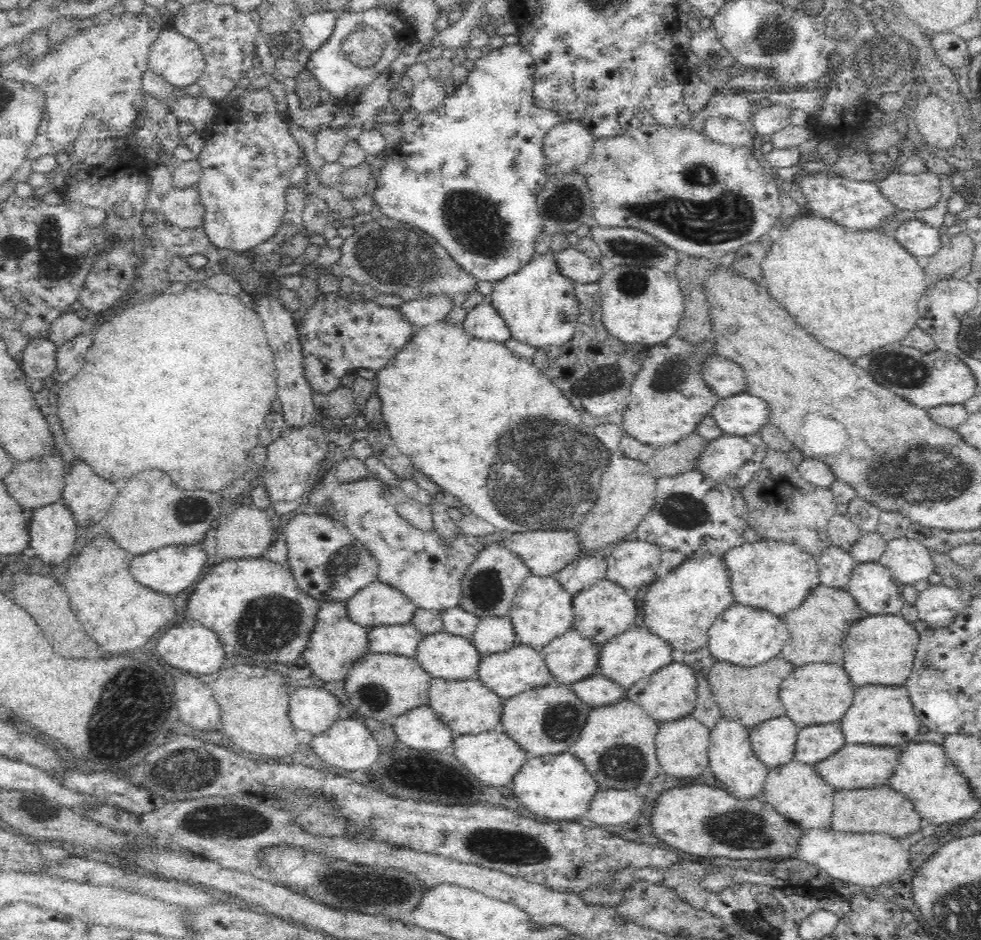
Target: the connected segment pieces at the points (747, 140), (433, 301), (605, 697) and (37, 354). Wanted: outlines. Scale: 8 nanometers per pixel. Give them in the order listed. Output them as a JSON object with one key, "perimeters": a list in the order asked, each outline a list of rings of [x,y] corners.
{"perimeters":[[[[709,116],[703,120],[703,132],[711,140],[735,146],[750,146],[756,141],[751,127],[739,120],[726,116]]],[[[428,295],[404,301],[398,308],[414,323],[418,329],[433,322],[444,321],[444,318],[454,310],[454,296]]],[[[599,673],[570,684],[576,695],[591,707],[616,704],[627,696],[627,690],[615,680]]],[[[34,339],[22,356],[21,369],[28,376],[29,381],[44,380],[56,370],[58,345],[50,339]]]]}

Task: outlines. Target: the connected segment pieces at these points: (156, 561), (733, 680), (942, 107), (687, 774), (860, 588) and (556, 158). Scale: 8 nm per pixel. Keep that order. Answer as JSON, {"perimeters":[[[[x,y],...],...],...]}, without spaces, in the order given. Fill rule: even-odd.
{"perimeters":[[[[198,544],[164,546],[164,548],[158,548],[154,552],[136,556],[132,562],[132,572],[134,572],[136,580],[140,580],[142,584],[146,584],[150,588],[156,588],[158,592],[169,595],[178,594],[200,580],[204,568],[206,568],[206,560],[208,560],[208,554]]],[[[772,658],[754,668],[717,661],[714,668],[710,668],[707,679],[712,685],[712,693],[718,699],[721,715],[736,717],[745,725],[754,728],[760,722],[786,714],[786,709],[780,702],[780,686],[784,678],[788,678],[792,672],[794,672],[794,664],[782,658]]],[[[934,92],[926,96],[924,100],[918,100],[916,106],[914,106],[914,111],[910,111],[908,114],[913,115],[920,134],[923,136],[926,144],[930,144],[930,147],[952,150],[956,141],[962,137],[963,133],[961,131],[960,122],[955,115],[953,105],[947,100],[940,98]]],[[[692,715],[683,719],[659,723],[656,754],[663,769],[663,776],[670,778],[698,778],[709,766],[710,728]]],[[[872,561],[857,563],[845,589],[866,614],[883,615],[900,613],[905,604],[902,588],[890,567]]],[[[564,120],[544,138],[548,174],[580,170],[592,155],[596,135],[580,122]]]]}

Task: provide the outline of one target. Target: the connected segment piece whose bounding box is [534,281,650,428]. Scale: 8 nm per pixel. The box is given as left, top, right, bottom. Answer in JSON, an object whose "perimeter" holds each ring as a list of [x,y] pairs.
{"perimeter":[[[576,281],[574,287],[580,309],[574,336],[566,344],[539,348],[536,354],[540,358],[534,358],[534,362],[542,362],[540,372],[558,386],[572,406],[580,411],[586,426],[594,428],[606,423],[620,425],[631,401],[632,384],[644,366],[650,346],[642,343],[626,344],[610,335],[602,320],[599,282]]]}

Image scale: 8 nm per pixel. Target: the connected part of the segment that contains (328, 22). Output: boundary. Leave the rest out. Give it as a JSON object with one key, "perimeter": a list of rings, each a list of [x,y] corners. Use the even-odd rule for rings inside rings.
{"perimeter":[[[322,10],[303,16],[297,30],[302,36],[299,45],[310,53],[322,49],[336,29],[339,14]]]}

